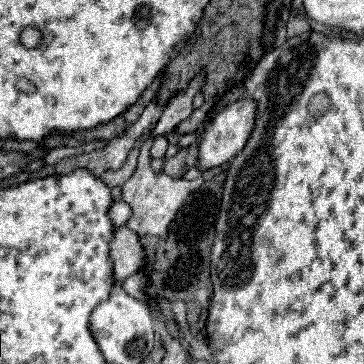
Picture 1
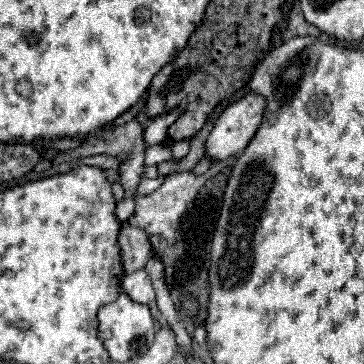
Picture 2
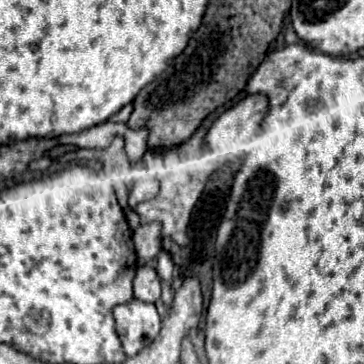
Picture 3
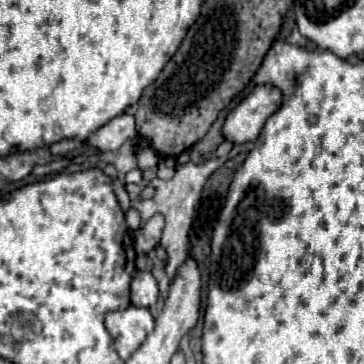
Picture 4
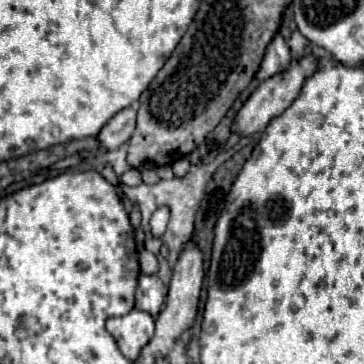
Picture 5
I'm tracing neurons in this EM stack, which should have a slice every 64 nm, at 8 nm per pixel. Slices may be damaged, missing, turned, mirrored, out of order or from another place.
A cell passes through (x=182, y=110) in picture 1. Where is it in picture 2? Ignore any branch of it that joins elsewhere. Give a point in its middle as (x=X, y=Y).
(x=156, y=133)

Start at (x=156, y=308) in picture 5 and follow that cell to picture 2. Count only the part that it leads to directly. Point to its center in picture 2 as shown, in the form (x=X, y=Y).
(x=139, y=287)

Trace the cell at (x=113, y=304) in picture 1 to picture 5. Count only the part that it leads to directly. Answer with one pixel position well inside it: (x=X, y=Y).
(x=132, y=333)

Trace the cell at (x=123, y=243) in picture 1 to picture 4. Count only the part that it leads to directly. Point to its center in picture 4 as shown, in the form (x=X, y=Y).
(x=148, y=238)

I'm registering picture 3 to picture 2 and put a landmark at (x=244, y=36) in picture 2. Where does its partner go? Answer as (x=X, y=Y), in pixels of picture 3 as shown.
(x=240, y=44)

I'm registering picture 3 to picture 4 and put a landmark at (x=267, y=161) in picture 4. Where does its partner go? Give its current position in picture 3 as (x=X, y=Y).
(x=274, y=157)

